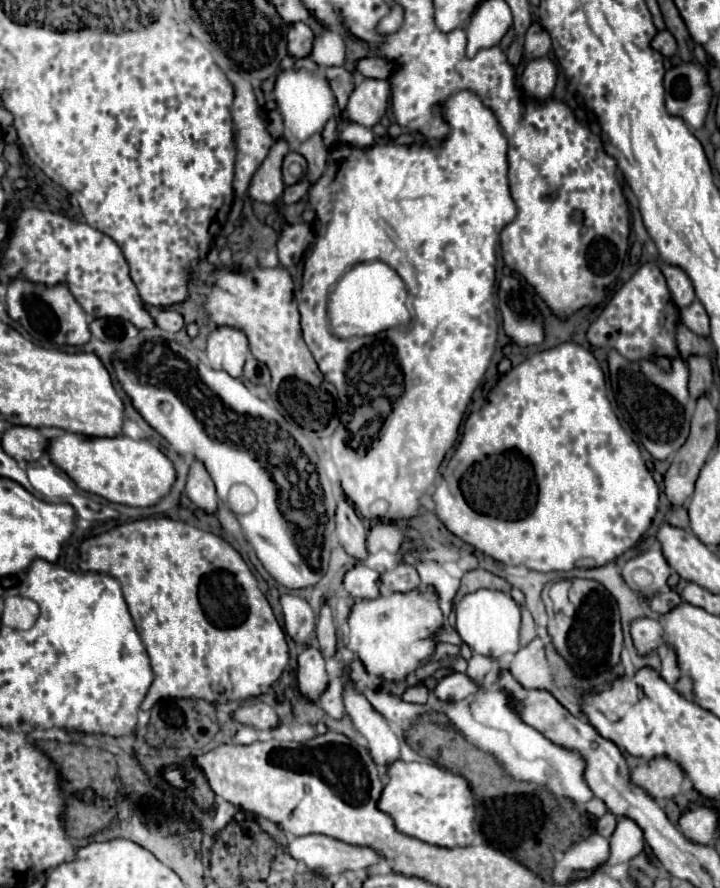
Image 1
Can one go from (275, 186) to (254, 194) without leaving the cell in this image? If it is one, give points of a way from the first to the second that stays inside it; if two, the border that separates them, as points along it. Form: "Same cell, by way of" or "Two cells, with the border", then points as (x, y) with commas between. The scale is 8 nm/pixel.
Same cell, by way of (273, 178)

